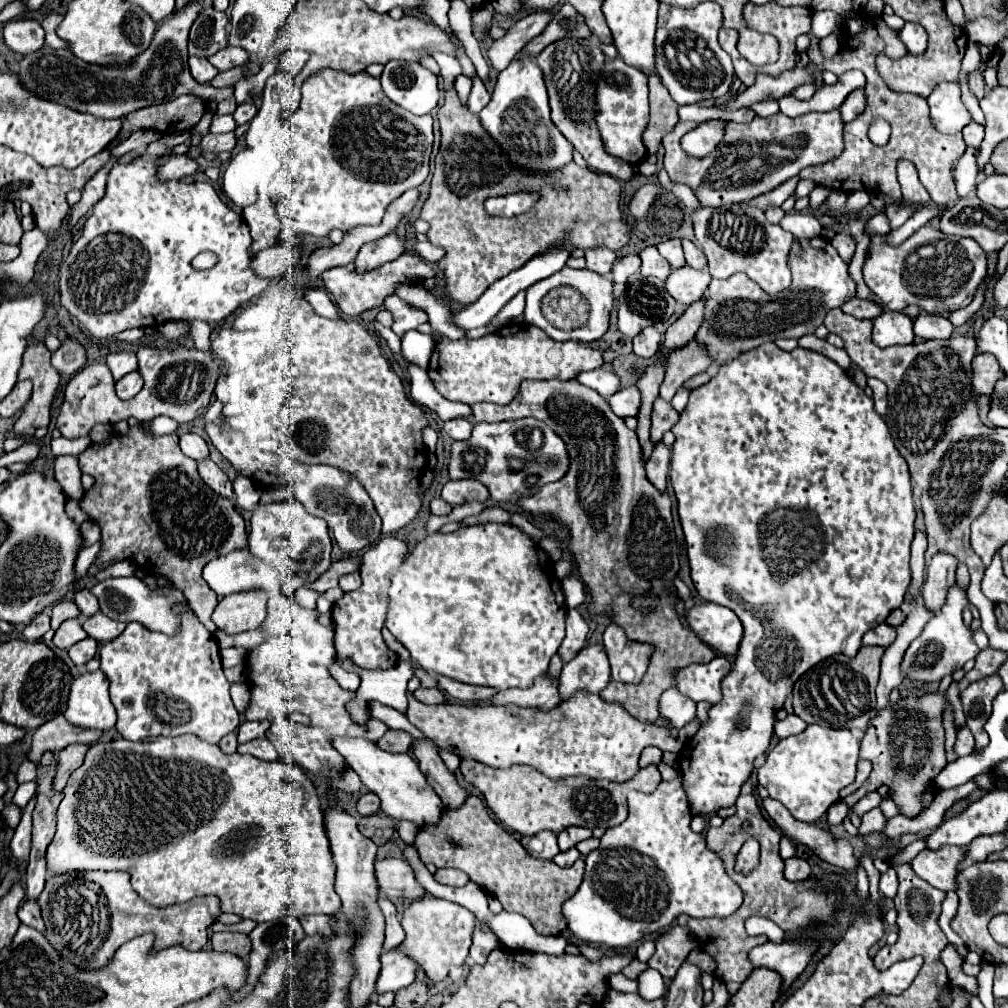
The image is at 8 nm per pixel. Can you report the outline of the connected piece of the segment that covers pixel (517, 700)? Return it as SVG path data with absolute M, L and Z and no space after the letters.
M547 672L529 688L509 688L507 692L499 692L493 698L493 704L519 704L519 706L533 706L541 710L551 710L561 702L559 696L559 678L551 678Z

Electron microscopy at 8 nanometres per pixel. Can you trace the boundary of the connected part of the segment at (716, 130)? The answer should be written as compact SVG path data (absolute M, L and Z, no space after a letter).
M711 120L711 122L703 122L699 128L687 132L683 136L681 144L687 154L703 158L703 156L707 156L707 152L711 152L711 148L715 148L715 144L719 144L721 138L723 138L723 122Z

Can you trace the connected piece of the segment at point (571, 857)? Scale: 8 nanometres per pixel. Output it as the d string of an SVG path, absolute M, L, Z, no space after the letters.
M571 848L571 850L567 850L567 852L559 852L559 854L553 858L553 862L555 862L557 866L561 866L561 868L569 868L569 866L575 864L575 860L577 860L579 856L581 856L579 850L577 850L577 848Z

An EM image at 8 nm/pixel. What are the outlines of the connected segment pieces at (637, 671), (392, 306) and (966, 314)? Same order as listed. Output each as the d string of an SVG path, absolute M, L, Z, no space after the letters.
M609 624L609 628L605 630L603 646L611 664L611 678L615 682L639 684L647 670L649 654L653 648L627 640L617 624Z
M389 296L385 300L385 308L393 314L395 324L391 326L391 330L397 336L403 336L403 332L407 332L409 328L417 328L423 322L429 322L429 316L417 308L411 308L407 302L403 302L399 296Z
M981 284L981 288L979 288L975 300L973 300L967 308L963 308L963 310L955 310L955 312L951 312L951 314L947 316L949 322L951 322L953 326L961 326L961 324L965 324L965 322L967 322L967 320L981 308L981 304L983 304L983 290L985 290L985 284Z

